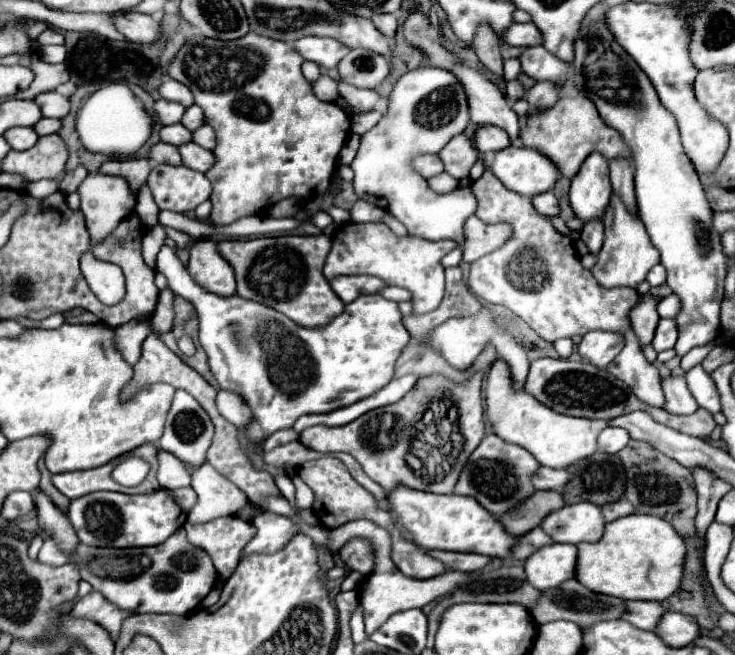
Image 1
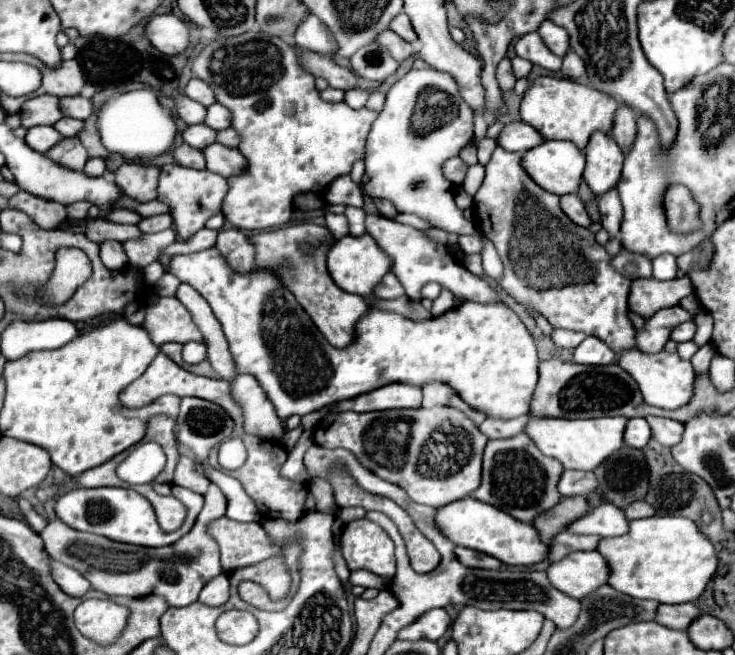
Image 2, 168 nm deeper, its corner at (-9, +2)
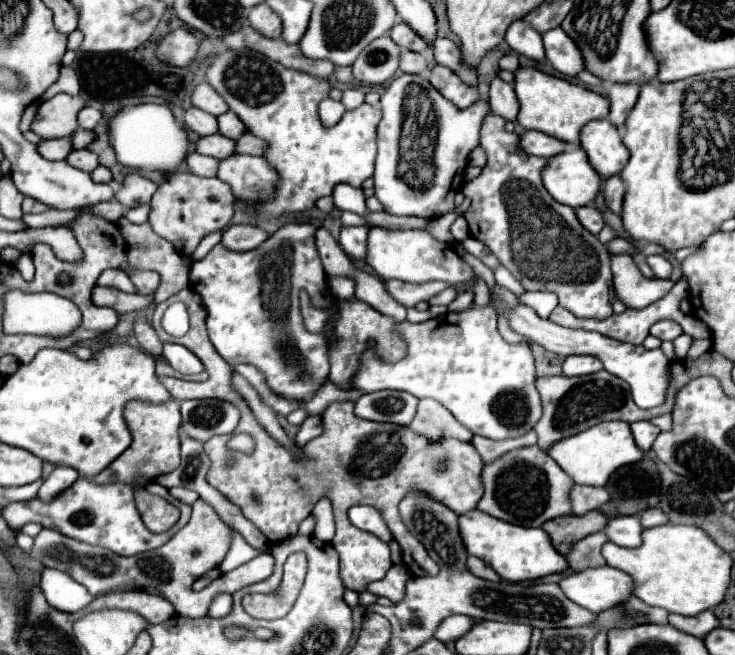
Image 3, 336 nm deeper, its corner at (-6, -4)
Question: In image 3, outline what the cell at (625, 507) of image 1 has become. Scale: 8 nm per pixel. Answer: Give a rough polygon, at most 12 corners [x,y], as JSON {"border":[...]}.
{"border":[[657,507],[641,511],[643,527],[657,527],[669,521]]}

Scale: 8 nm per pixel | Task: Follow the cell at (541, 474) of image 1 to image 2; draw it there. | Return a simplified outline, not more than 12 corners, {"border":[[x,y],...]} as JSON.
{"border":[[564,471],[558,491],[564,497],[588,495],[598,487],[590,471]]}

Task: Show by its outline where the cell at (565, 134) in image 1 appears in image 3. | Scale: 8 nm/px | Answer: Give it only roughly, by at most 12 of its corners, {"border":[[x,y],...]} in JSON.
{"border":[[537,69],[515,73],[517,123],[571,145],[609,101]]}

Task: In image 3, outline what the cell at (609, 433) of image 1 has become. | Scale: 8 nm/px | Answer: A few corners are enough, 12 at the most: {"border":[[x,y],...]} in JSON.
{"border":[[651,421],[631,423],[641,451],[649,451],[661,431]]}

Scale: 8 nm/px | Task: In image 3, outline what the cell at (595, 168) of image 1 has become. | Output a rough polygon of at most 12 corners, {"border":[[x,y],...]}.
{"border":[[607,119],[587,123],[579,145],[601,179],[619,175],[629,151]]}

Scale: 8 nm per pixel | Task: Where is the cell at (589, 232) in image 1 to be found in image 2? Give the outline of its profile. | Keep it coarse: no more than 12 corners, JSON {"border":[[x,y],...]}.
{"border":[[618,189],[600,197],[602,227],[614,237],[620,231],[622,203]]}

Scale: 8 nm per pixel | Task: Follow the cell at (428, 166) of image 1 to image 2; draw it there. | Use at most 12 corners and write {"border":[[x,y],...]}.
{"border":[[460,157],[446,161],[448,181],[462,185],[468,165]]}

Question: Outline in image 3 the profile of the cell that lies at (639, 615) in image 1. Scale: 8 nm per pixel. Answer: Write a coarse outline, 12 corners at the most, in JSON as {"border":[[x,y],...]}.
{"border":[[713,611],[693,617],[671,613],[669,623],[679,631],[703,637],[719,627]]}

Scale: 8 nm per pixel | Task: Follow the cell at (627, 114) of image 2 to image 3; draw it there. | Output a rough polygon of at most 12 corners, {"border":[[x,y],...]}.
{"border":[[609,85],[607,119],[623,129],[639,95],[637,85]]}

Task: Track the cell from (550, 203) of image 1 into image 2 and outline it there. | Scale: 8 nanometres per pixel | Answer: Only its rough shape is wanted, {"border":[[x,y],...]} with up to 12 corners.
{"border":[[578,195],[560,197],[562,211],[578,225],[592,219]]}

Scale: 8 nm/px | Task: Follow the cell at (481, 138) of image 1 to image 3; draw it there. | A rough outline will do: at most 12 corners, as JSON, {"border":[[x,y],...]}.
{"border":[[525,131],[519,147],[527,155],[553,157],[565,143],[539,131]]}

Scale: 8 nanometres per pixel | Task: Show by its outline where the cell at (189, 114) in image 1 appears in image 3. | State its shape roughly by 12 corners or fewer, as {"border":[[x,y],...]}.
{"border":[[233,111],[219,115],[219,133],[239,139],[245,125]]}

